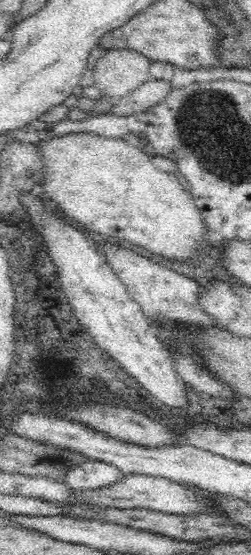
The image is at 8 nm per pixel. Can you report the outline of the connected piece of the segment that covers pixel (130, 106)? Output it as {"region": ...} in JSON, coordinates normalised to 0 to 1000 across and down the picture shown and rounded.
{"region":[[[598,142],[550,160],[454,180],[442,204],[454,207],[526,207],[578,202],[629,189],[685,162],[681,146]]]}

